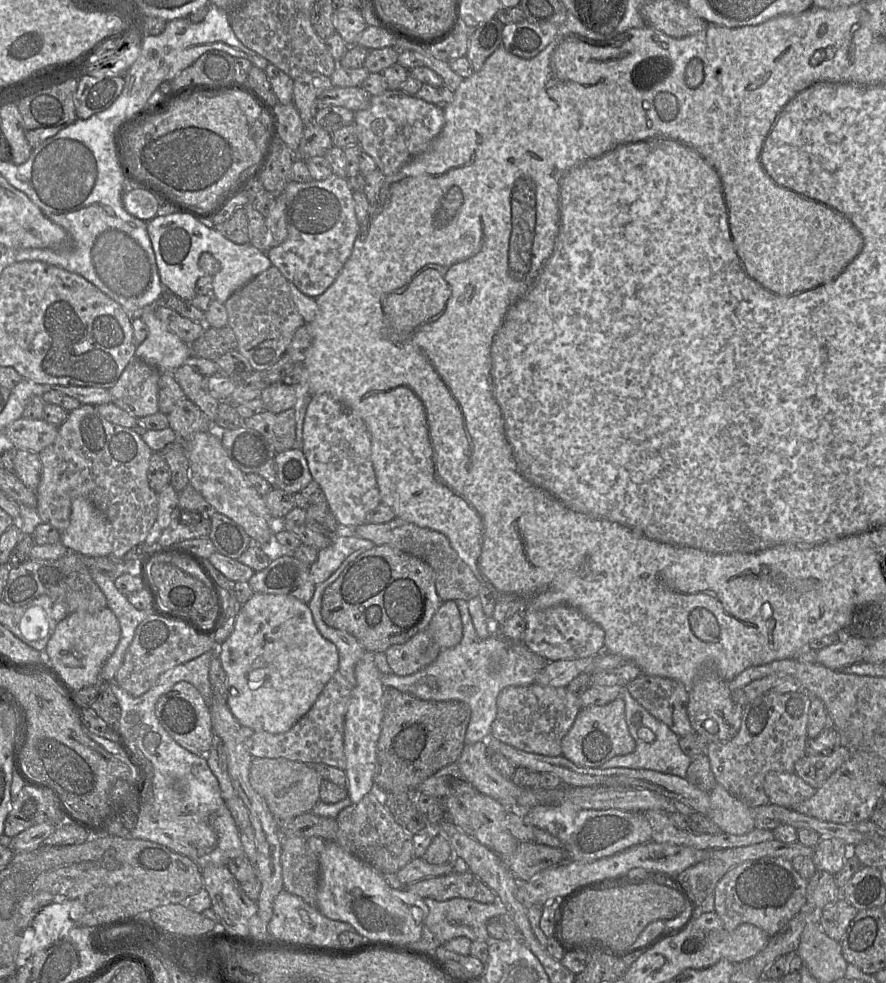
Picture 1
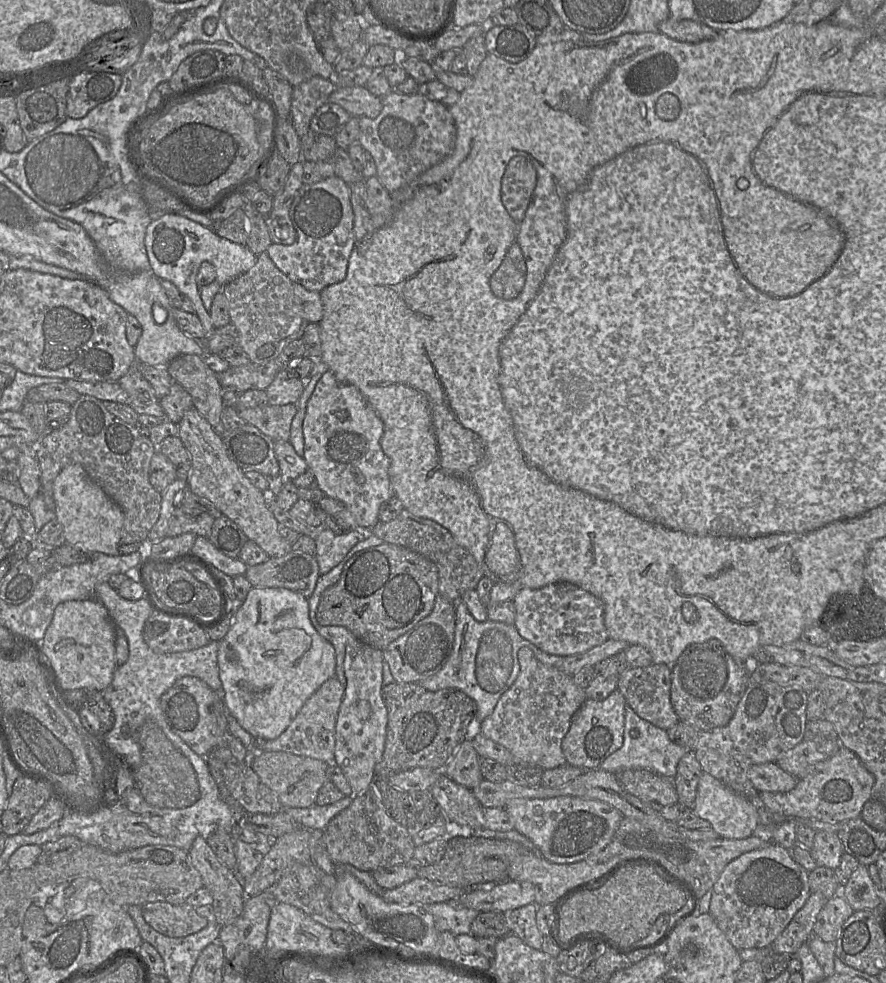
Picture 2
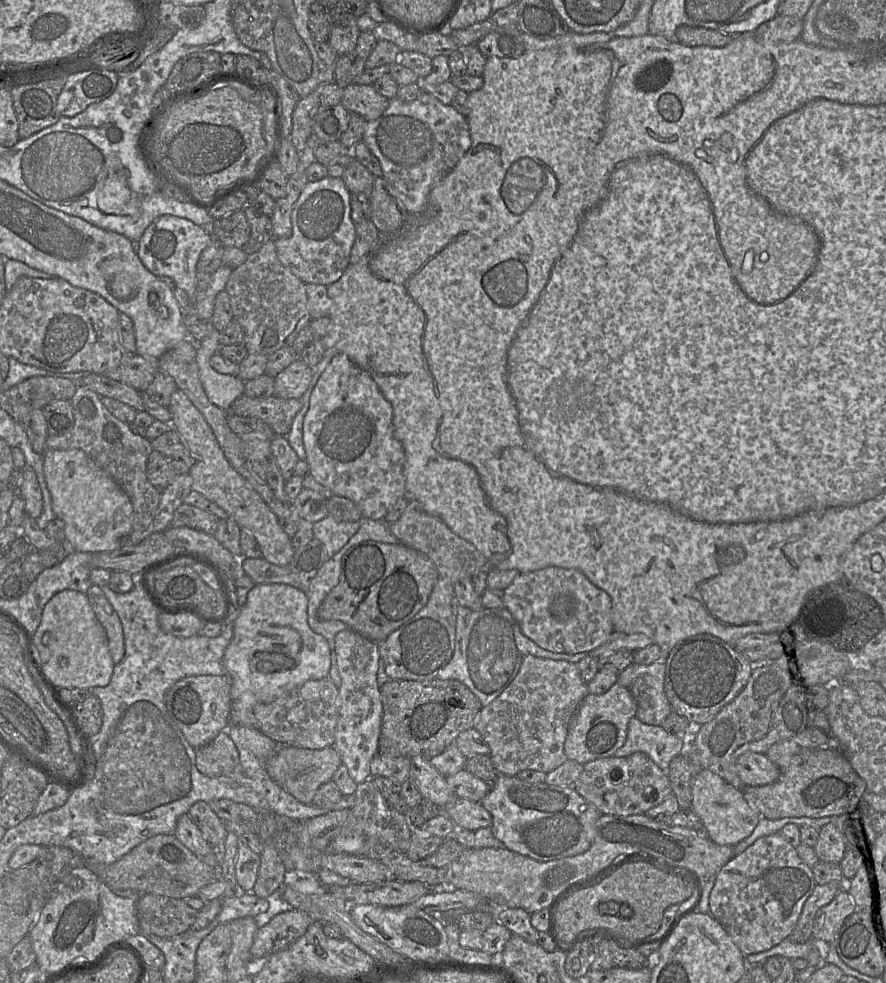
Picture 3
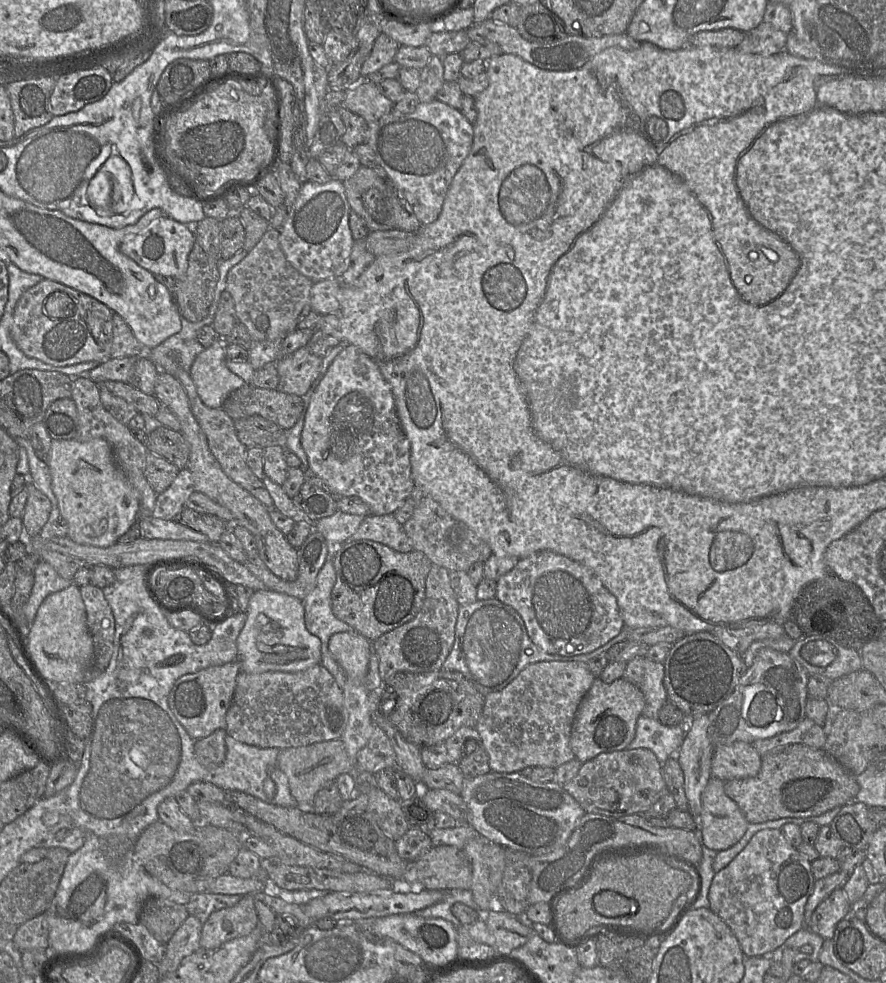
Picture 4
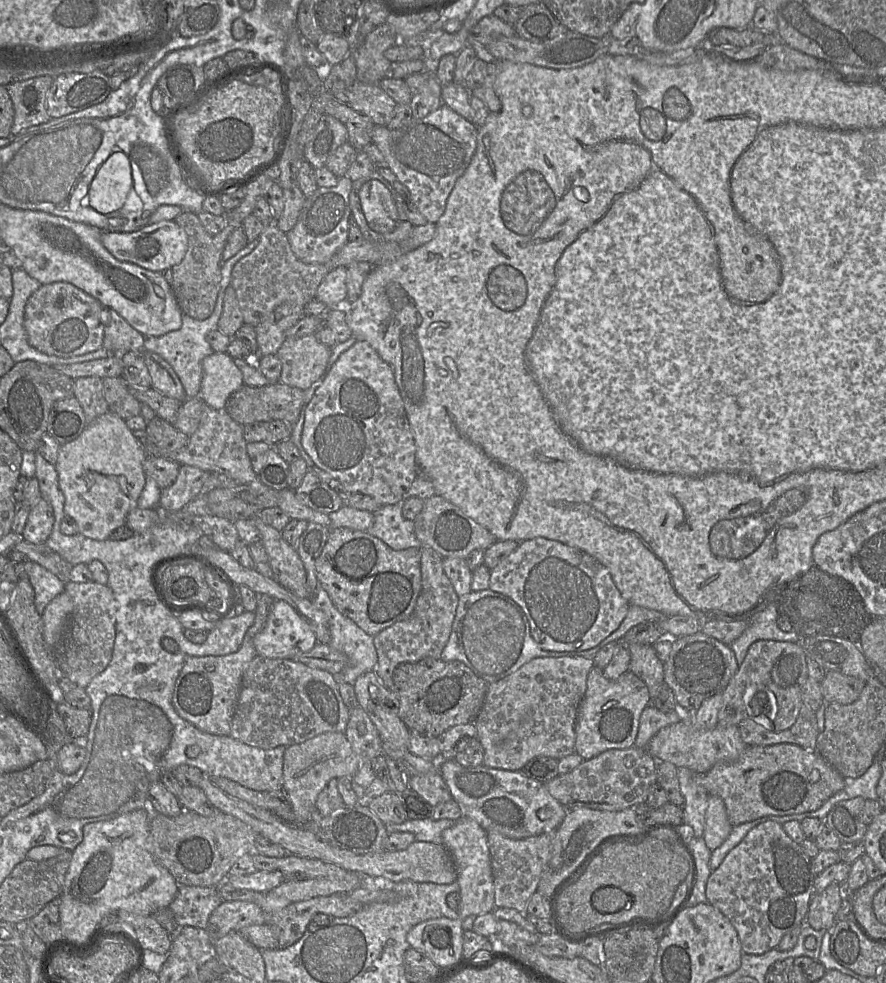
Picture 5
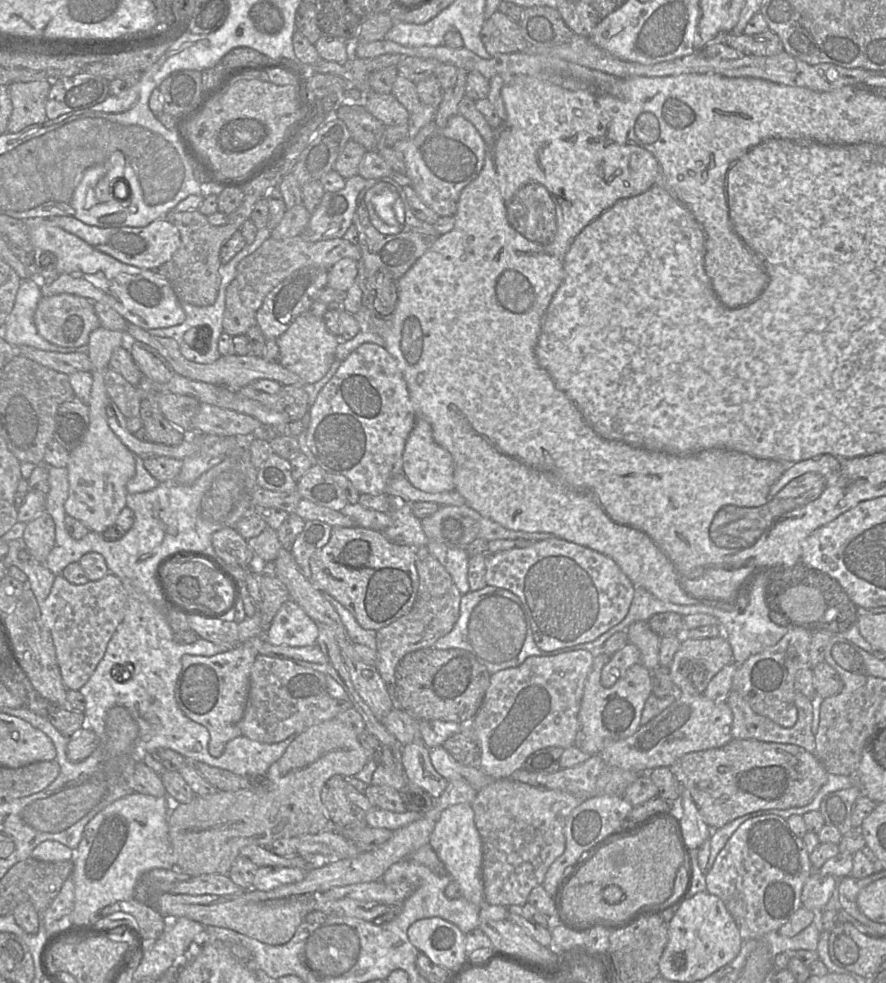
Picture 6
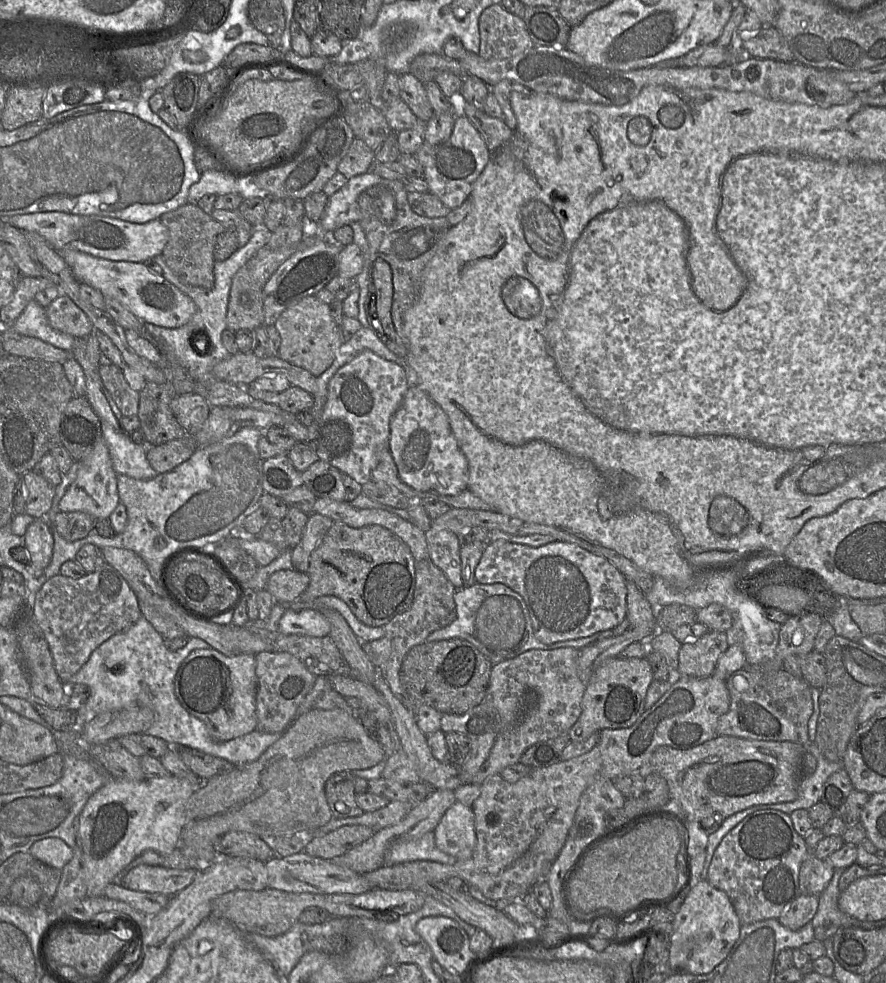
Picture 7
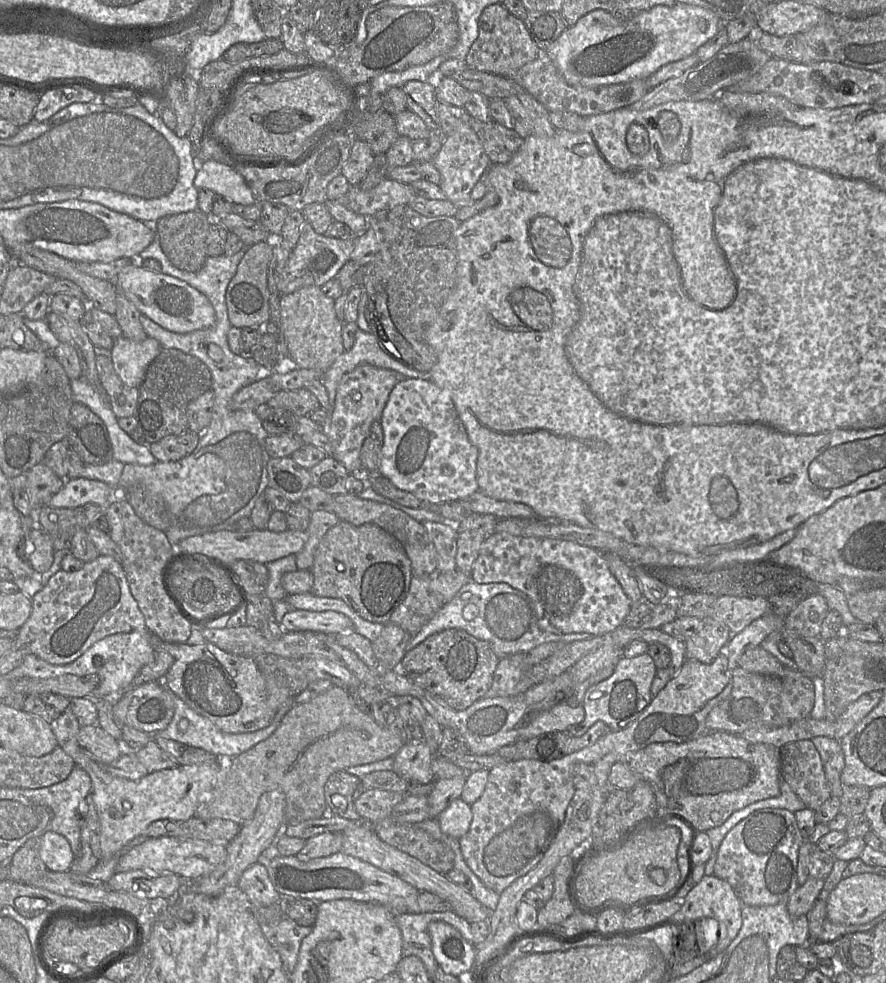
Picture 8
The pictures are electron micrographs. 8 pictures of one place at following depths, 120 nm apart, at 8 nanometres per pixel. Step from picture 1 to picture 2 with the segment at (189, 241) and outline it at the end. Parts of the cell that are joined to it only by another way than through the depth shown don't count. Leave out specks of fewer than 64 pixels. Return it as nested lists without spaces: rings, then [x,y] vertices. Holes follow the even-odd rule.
[[[164,214],[153,217],[146,229],[144,239],[151,271],[158,279],[172,282],[192,303],[194,313],[200,319],[205,336],[215,330],[209,312],[204,308],[196,283],[196,276],[202,262],[210,262],[216,270],[216,281],[224,286],[250,270],[257,256],[246,245],[234,243],[220,237],[211,227],[205,227],[178,214]]]

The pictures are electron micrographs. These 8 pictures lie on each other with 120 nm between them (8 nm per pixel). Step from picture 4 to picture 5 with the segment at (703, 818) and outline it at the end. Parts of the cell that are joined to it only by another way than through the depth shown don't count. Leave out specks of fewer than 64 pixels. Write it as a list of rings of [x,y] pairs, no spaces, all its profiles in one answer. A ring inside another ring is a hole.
[[[709,795],[703,835],[707,847],[711,851],[718,848],[727,839],[732,828],[724,801],[718,796]]]

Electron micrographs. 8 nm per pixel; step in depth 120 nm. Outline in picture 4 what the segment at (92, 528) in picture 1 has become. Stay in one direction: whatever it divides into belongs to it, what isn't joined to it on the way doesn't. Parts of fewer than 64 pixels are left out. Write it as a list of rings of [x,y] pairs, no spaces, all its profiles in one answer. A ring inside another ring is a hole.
[[[103,438],[86,442],[52,440],[47,463],[52,481],[52,490],[58,501],[60,515],[68,522],[68,535],[72,541],[95,547],[115,544],[134,523],[138,522],[138,493],[116,464],[110,444]]]

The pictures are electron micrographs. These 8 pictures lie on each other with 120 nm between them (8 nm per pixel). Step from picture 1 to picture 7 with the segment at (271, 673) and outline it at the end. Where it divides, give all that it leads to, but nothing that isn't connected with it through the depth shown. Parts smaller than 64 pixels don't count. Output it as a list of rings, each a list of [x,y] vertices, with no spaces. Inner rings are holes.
[[[287,608],[278,625],[278,631],[285,635],[324,637],[329,635],[330,629],[330,623],[325,616],[310,608]]]

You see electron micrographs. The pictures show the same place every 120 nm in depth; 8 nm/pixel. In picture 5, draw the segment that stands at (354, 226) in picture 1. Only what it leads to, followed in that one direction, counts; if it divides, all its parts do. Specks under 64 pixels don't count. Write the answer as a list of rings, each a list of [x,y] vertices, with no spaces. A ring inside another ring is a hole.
[[[340,177],[333,187],[318,187],[310,196],[306,197],[302,210],[295,226],[286,233],[290,247],[295,256],[303,263],[327,262],[346,242],[348,242],[349,217],[351,207],[349,202],[353,181],[346,177]]]

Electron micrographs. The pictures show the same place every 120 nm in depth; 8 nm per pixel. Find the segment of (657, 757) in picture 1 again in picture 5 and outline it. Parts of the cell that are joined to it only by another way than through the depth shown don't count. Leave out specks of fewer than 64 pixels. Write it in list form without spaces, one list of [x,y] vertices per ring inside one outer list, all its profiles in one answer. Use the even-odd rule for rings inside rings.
[[[649,704],[642,712],[640,717],[639,729],[634,746],[640,749],[646,749],[651,739],[662,728],[675,724],[680,720],[680,708],[664,713]]]

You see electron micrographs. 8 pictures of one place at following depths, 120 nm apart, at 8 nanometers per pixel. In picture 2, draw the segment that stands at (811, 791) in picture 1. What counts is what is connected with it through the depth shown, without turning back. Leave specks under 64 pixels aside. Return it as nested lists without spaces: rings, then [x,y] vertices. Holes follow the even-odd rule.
[[[775,762],[751,766],[748,777],[759,792],[789,792],[798,783],[798,778],[784,771]]]

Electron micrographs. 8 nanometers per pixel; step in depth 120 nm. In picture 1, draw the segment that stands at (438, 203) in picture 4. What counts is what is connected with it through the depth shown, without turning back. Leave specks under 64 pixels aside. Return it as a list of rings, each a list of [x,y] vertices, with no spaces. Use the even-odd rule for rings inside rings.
[[[387,89],[380,95],[371,96],[369,106],[354,112],[358,130],[358,143],[370,155],[384,176],[397,173],[406,163],[429,149],[445,124],[444,111],[415,95],[401,90]]]

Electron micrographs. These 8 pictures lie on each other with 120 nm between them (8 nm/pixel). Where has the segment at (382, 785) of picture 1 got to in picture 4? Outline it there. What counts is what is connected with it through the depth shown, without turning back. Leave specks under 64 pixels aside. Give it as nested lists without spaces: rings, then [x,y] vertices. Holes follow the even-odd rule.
[[[459,671],[397,672],[382,686],[379,712],[406,741],[422,748],[444,743],[461,727],[475,727],[484,702],[485,696]]]

